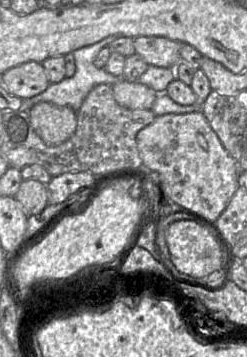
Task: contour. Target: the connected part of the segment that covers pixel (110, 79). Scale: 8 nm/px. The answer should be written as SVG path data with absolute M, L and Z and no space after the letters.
M111 35L103 40L73 52L76 62L76 72L72 77L65 77L59 83L50 83L48 88L39 95L23 100L23 108L30 110L39 102L48 102L58 106L67 106L75 112L79 110L89 92L99 84L114 85L122 77L97 68L94 64L100 50L122 35Z

